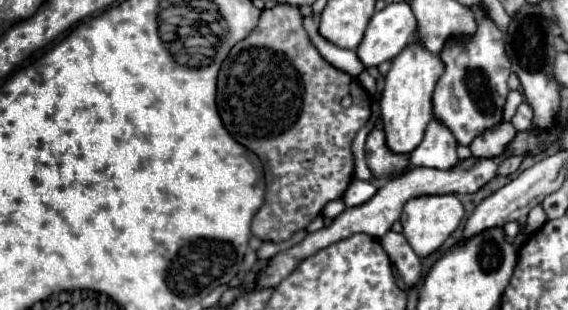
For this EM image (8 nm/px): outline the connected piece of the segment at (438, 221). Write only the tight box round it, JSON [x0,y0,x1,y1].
[401,194,465,258]

